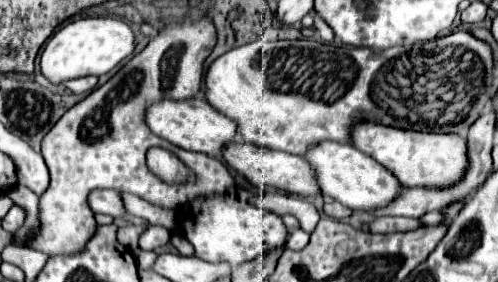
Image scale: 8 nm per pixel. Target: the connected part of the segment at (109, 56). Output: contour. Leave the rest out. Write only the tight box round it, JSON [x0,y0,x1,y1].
[40,17,134,85]

